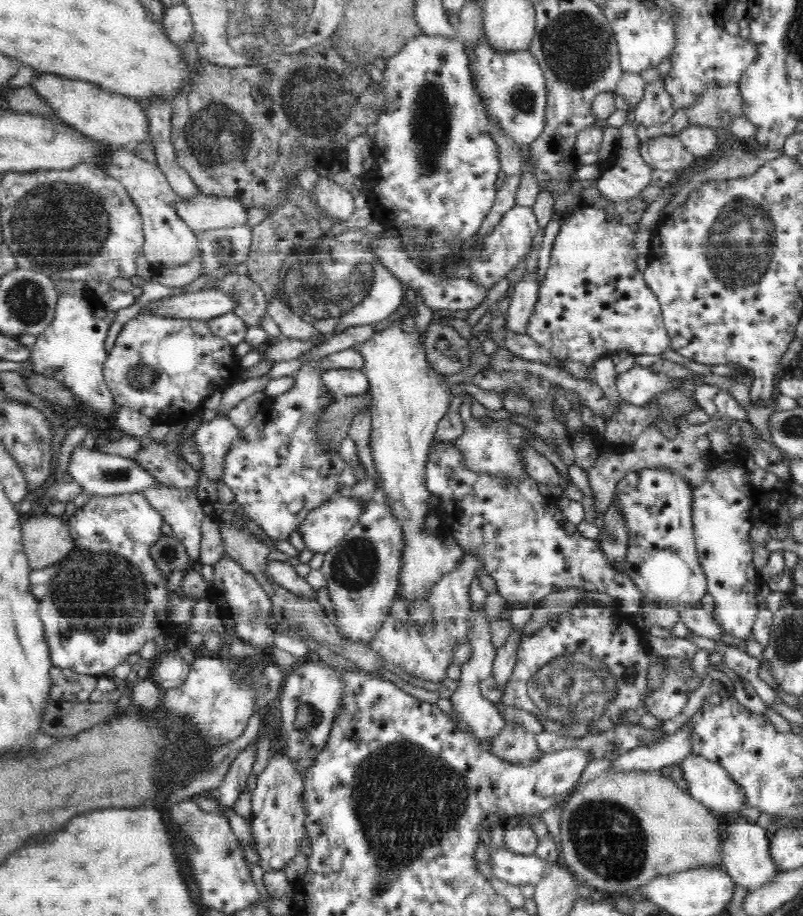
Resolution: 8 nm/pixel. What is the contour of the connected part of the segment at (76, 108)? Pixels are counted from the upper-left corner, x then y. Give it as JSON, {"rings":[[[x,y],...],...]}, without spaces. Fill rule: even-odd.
{"rings":[[[46,74],[32,82],[34,92],[50,105],[56,120],[73,127],[98,142],[114,146],[134,147],[149,138],[149,121],[146,110],[134,98],[111,93],[88,81],[76,81],[62,75]]]}

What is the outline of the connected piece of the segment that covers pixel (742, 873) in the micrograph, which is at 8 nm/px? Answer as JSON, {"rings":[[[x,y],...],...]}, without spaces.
{"rings":[[[744,818],[726,826],[726,838],[722,838],[722,864],[735,884],[748,891],[772,882],[781,873],[770,857],[770,841],[766,837],[766,829]]]}

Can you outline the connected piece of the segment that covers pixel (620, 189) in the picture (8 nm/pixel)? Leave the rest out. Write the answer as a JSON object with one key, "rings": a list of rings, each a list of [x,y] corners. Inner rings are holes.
{"rings":[[[624,124],[619,128],[619,146],[621,148],[619,152],[618,162],[609,166],[609,170],[604,171],[597,179],[597,188],[601,194],[611,200],[611,202],[626,202],[626,200],[636,199],[638,194],[650,185],[650,170],[652,167],[645,163],[642,158],[639,149],[639,143],[636,128],[632,124]]]}

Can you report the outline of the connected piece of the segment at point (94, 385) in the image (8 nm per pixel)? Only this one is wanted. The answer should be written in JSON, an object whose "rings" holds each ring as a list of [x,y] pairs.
{"rings":[[[64,294],[58,296],[55,316],[52,324],[39,334],[28,361],[33,364],[33,371],[66,385],[70,392],[80,396],[85,404],[92,406],[92,412],[110,418],[115,400],[106,384],[103,370],[108,354],[104,350],[104,340],[108,329],[114,322],[115,312],[106,310],[99,303],[90,303],[81,294]]]}

